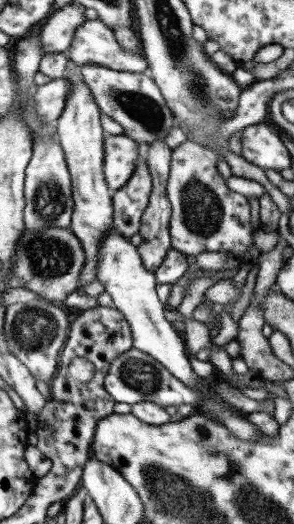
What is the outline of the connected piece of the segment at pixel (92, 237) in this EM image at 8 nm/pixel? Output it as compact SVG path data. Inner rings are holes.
M68 74L68 96L64 102L64 108L60 116L56 118L56 138L62 150L65 164L69 172L72 186L72 214L70 215L69 229L80 240L82 252L84 252L84 265L78 275L78 285L73 291L82 295L82 286L96 280L96 260L98 260L98 248L100 240L108 234L108 228L112 222L112 199L109 188L102 175L102 159L104 159L103 138L104 132L100 127L100 110L92 98L92 92L88 91L87 85L78 74Z

